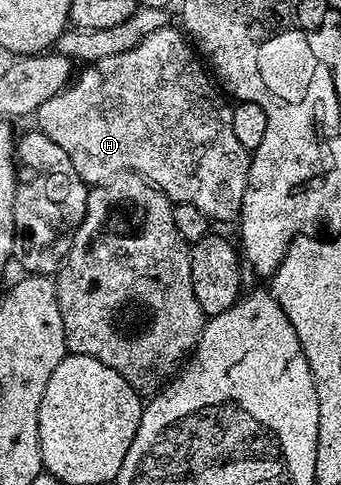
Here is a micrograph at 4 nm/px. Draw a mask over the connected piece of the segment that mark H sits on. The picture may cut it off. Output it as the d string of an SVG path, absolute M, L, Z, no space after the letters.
M169 26L158 30L154 34L142 38L142 42L138 46L125 50L122 54L110 54L110 58L102 58L98 62L81 67L68 87L63 88L58 94L54 94L54 98L46 98L46 102L42 102L40 109L34 113L35 127L42 134L46 134L46 138L50 138L50 142L55 142L57 146L62 146L62 150L66 150L66 158L70 158L74 170L78 170L78 178L82 178L84 183L89 186L106 182L118 172L137 172L140 176L146 177L154 187L164 191L173 204L198 206L198 210L202 210L202 214L206 214L209 221L212 222L216 222L216 220L235 221L240 214L242 194L248 189L248 171L252 157L249 149L244 148L242 142L238 142L238 137L234 135L232 108L230 104L227 104L229 101L222 95L221 89L217 87L213 77L206 71L205 65L198 59L187 35L179 27L176 28Z

